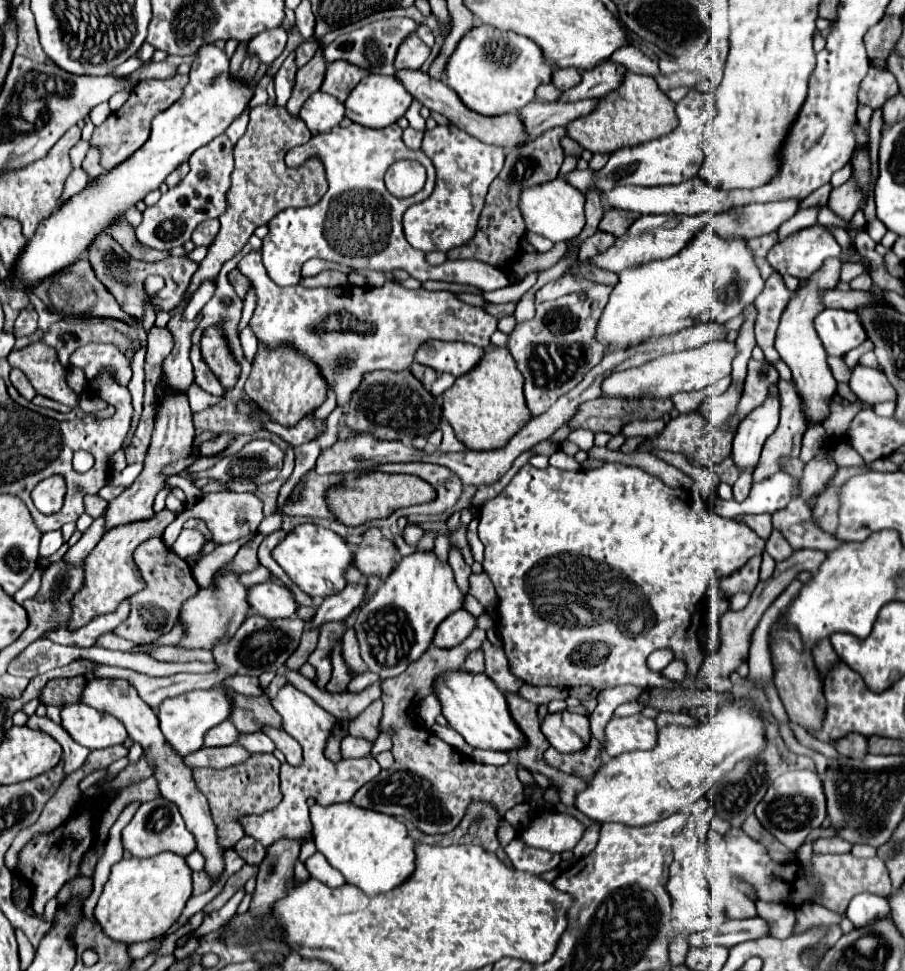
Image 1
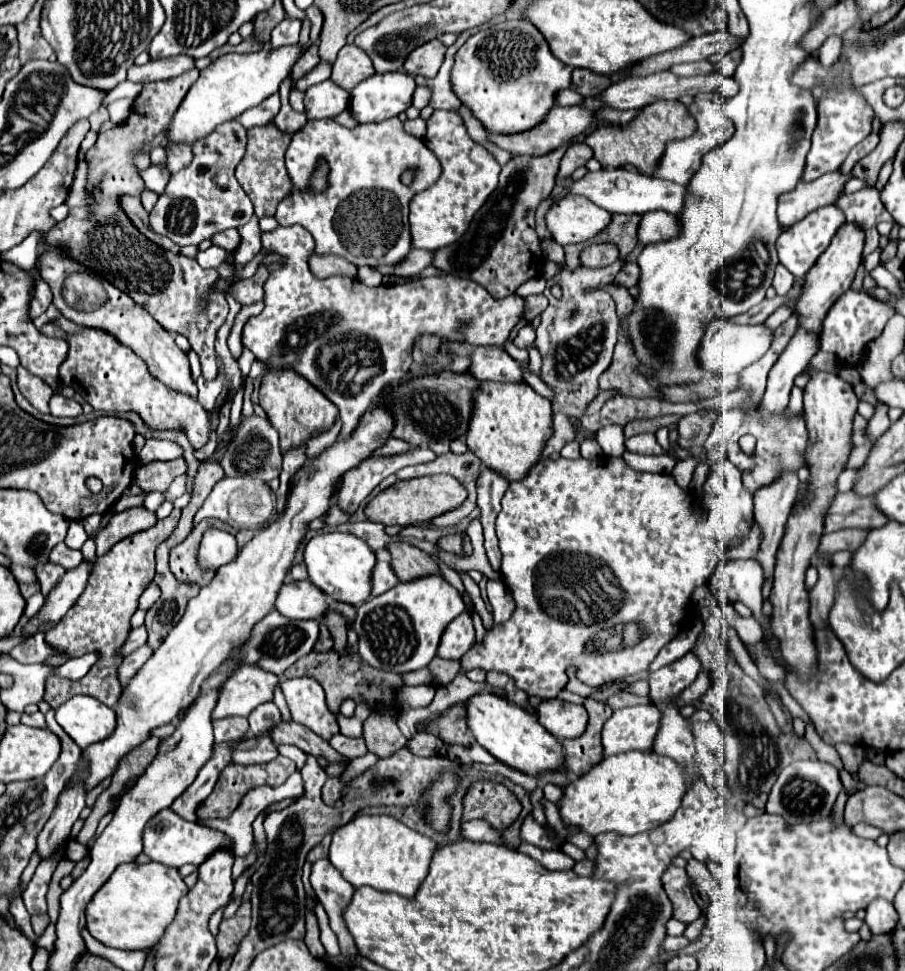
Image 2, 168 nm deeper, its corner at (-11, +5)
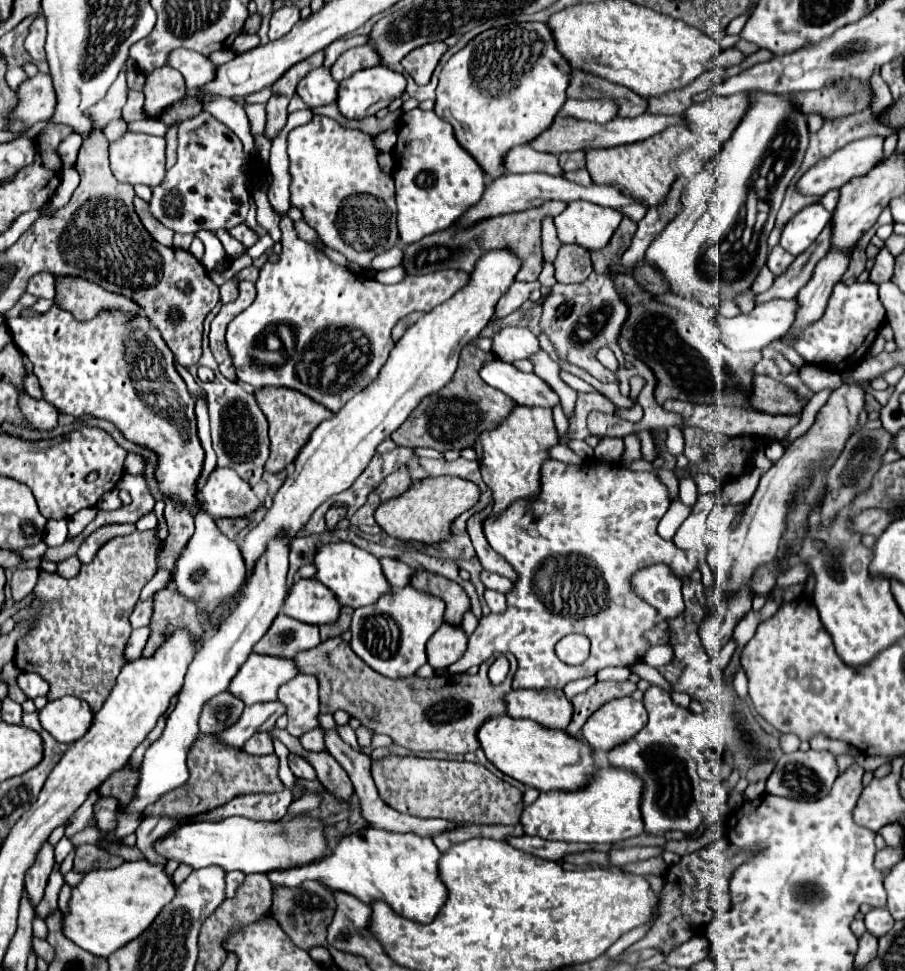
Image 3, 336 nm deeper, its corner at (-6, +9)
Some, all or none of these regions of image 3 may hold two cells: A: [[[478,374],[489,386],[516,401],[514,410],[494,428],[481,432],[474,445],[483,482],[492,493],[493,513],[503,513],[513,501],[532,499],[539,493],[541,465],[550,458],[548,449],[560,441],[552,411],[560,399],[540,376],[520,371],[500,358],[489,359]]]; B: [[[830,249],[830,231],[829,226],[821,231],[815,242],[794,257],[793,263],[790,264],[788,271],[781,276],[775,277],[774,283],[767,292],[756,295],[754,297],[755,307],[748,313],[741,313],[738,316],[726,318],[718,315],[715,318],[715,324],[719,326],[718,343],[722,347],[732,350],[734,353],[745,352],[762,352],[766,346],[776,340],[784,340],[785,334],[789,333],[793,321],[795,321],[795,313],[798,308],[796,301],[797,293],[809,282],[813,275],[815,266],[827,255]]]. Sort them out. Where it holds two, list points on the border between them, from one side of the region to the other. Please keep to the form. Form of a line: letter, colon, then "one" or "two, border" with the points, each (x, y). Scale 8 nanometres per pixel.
A: two, border (516, 403), (521, 403), (525, 406), (547, 406), (551, 409)
B: two, border (795, 299), (774, 298), (759, 302), (756, 305)

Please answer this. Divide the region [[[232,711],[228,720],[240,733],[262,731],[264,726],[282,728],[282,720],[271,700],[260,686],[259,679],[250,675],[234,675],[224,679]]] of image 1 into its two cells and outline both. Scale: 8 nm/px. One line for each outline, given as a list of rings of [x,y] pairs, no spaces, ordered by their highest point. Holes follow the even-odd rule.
[[[234,675],[224,679],[223,685],[227,690],[237,691],[243,695],[259,696],[264,694],[259,679],[250,675]]]
[[[228,690],[232,703],[232,711],[228,720],[240,733],[262,731],[264,726],[282,728],[282,720],[275,711],[266,693],[259,696],[243,695],[237,691]]]

